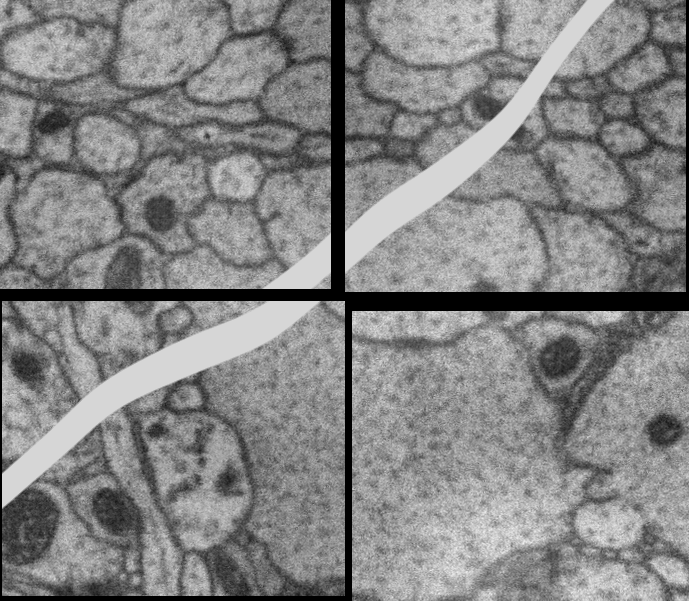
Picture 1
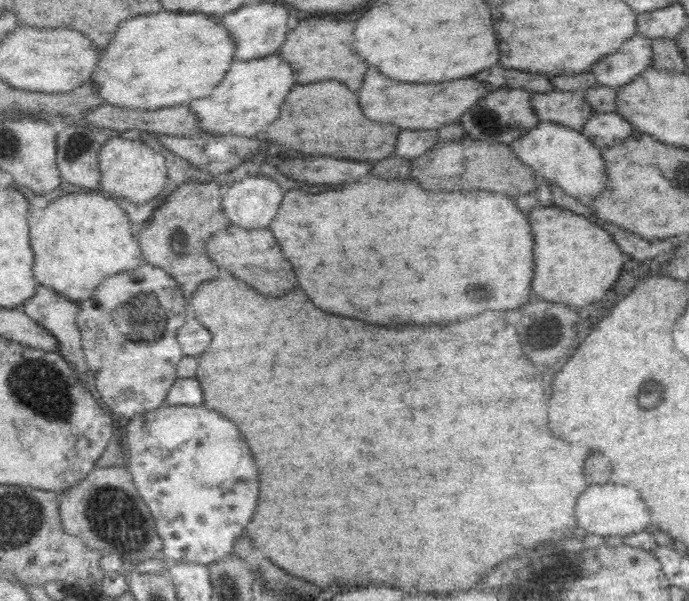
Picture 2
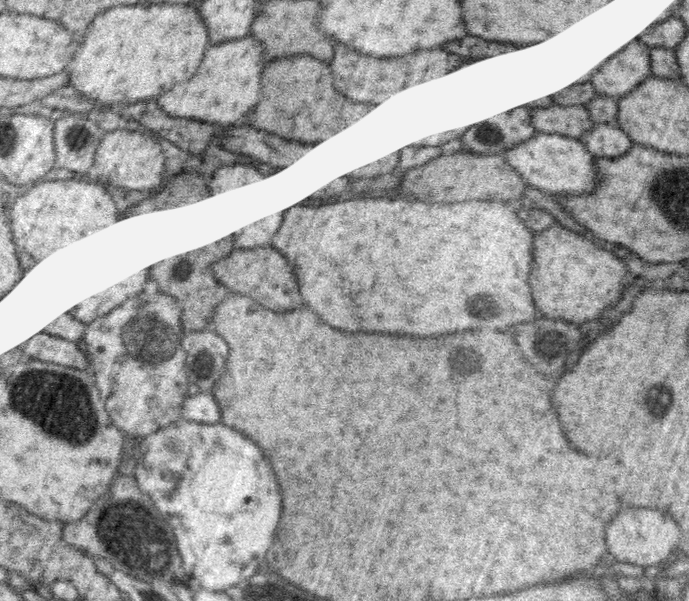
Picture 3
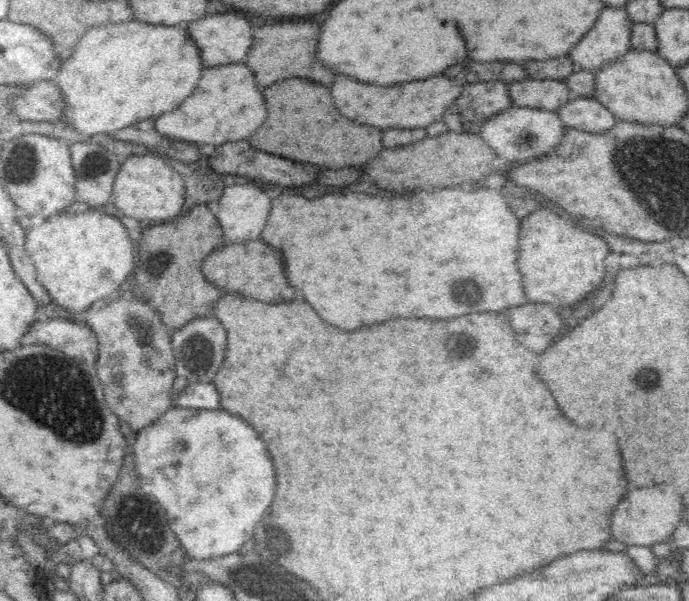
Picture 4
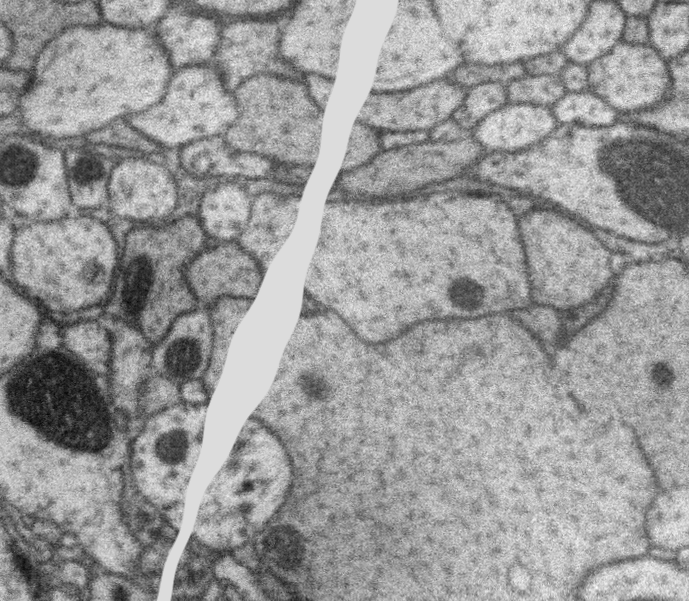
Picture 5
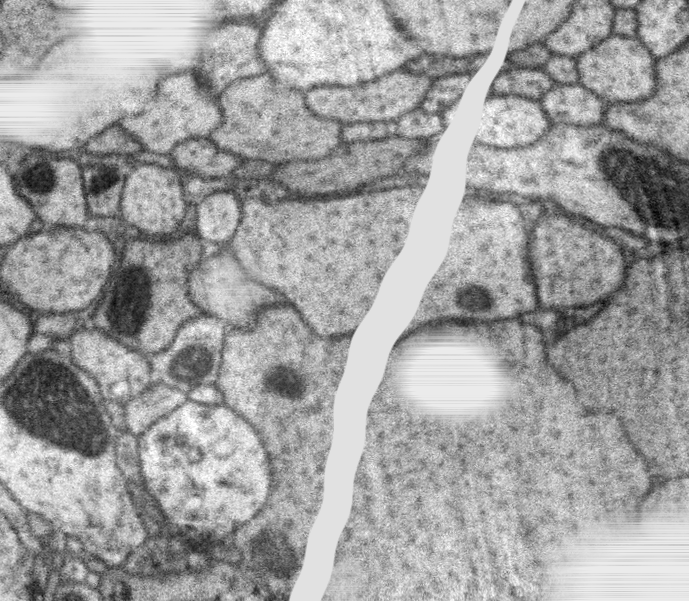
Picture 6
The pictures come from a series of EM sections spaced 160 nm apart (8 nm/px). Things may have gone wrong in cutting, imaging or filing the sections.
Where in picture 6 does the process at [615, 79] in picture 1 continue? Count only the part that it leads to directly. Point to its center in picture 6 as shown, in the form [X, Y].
[591, 20]

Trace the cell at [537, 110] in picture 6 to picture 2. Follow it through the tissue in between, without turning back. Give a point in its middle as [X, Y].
[559, 155]

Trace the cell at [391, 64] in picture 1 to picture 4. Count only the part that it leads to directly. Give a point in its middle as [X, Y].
[417, 105]

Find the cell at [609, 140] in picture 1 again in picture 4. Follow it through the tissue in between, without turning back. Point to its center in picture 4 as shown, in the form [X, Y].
[585, 113]

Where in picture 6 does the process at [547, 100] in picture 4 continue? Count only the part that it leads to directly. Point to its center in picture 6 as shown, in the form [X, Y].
[532, 83]

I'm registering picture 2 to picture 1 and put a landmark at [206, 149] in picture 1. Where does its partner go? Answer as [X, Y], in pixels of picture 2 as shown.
[226, 168]

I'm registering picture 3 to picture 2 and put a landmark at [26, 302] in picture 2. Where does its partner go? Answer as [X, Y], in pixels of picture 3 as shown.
[12, 278]

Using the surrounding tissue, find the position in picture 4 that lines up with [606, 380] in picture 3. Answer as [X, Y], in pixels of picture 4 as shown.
[597, 365]

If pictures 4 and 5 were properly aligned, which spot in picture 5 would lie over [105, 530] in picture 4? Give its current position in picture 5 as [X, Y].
[95, 527]

